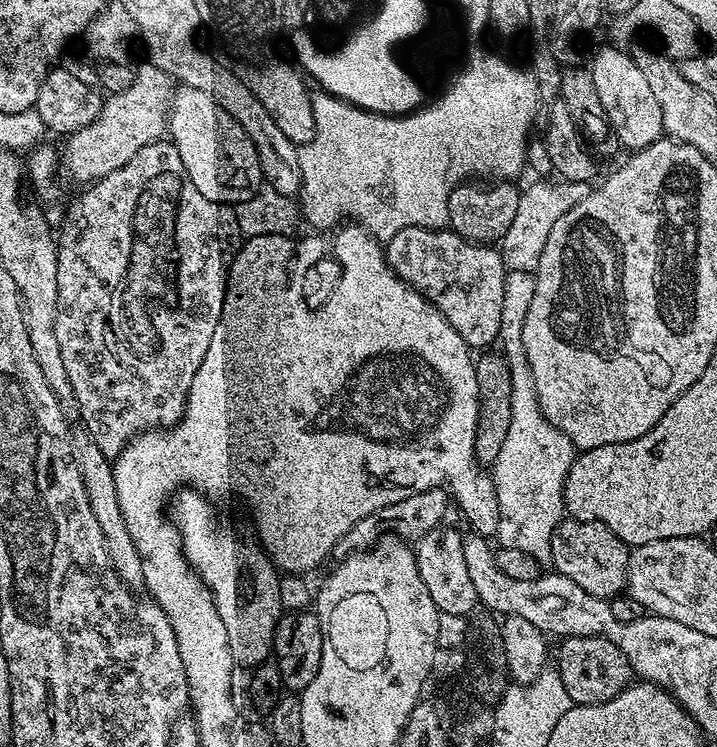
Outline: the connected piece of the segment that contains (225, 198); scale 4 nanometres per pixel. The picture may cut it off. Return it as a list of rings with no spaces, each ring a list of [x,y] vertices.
[[[179,85],[167,115],[170,138],[179,152],[179,165],[204,198],[222,203],[251,198],[263,183],[257,148],[245,130],[205,91]]]

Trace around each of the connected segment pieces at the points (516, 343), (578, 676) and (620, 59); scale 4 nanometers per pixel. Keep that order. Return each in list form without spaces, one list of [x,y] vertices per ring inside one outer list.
[[[526,270],[509,271],[504,278],[504,293],[502,294],[502,326],[500,327],[500,340],[504,349],[502,355],[508,362],[508,369],[512,371],[512,393],[510,394],[510,418],[506,438],[502,442],[502,451],[498,458],[490,466],[492,485],[498,498],[498,530],[496,536],[499,543],[505,548],[522,550],[541,562],[551,561],[552,535],[557,524],[560,523],[566,512],[564,502],[564,483],[568,477],[570,466],[576,460],[578,449],[562,434],[562,430],[555,428],[544,417],[540,404],[536,400],[534,390],[534,378],[532,371],[528,369],[526,350],[522,346],[522,322],[526,322],[526,310],[534,298],[534,286],[536,285],[536,273]]]
[[[565,636],[559,641],[560,649],[556,652],[554,667],[570,694],[573,705],[605,704],[628,687],[634,673],[626,654],[601,636]]]
[[[600,48],[590,63],[590,75],[594,78],[596,100],[602,106],[611,135],[615,139],[617,136],[628,150],[639,150],[661,139],[664,132],[662,110],[658,110],[654,90],[650,90],[642,70],[638,70],[631,55],[628,57],[620,48]]]

